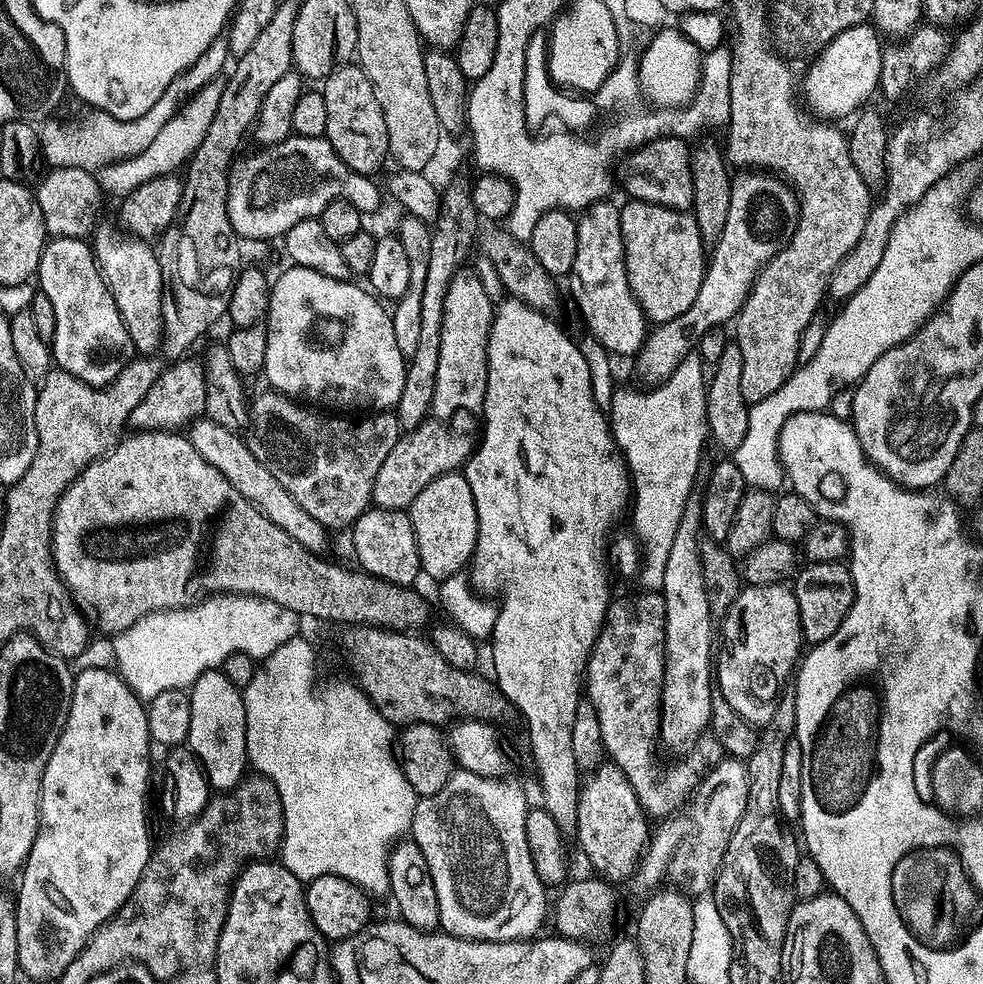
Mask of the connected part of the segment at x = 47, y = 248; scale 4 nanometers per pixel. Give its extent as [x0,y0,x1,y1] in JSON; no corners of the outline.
[38,236,134,388]

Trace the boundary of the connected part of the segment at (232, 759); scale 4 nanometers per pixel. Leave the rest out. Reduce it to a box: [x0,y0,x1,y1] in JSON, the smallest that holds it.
[186,670,249,790]

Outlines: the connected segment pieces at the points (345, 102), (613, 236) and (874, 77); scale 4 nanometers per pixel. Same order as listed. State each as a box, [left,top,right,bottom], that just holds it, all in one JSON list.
[[323,66,389,177],[572,203,646,358],[803,22,884,118]]

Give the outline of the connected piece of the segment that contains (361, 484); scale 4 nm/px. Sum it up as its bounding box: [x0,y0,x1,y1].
[246,390,402,530]

